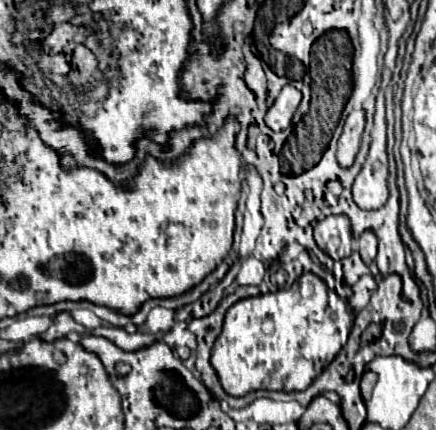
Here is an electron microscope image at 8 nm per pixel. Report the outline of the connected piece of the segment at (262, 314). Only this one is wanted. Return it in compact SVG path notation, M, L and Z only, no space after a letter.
M303 273L289 289L247 297L229 307L221 335L211 349L211 367L215 369L221 387L227 395L243 397L255 389L269 391L303 391L317 377L315 363L331 363L347 343L353 323L353 313L343 299L327 297L327 285L313 273Z

